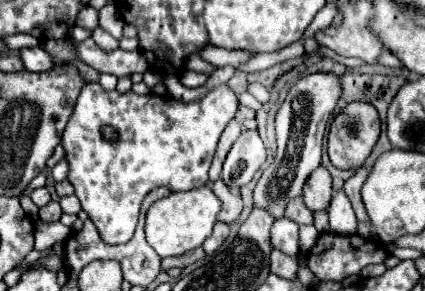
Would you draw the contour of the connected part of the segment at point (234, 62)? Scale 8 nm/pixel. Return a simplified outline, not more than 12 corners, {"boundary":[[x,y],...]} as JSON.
{"boundary":[[206,45],[200,57],[216,67],[238,69],[254,53]]}

